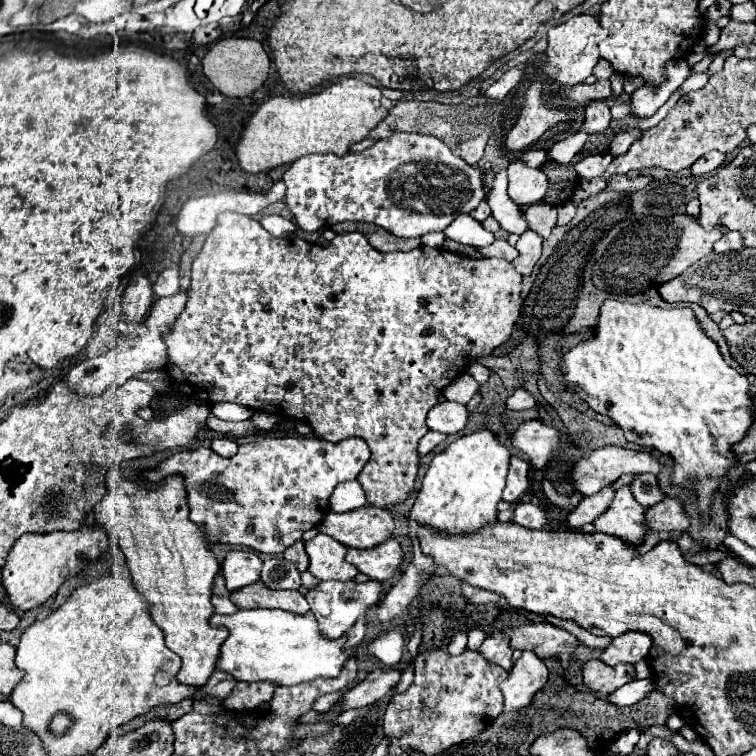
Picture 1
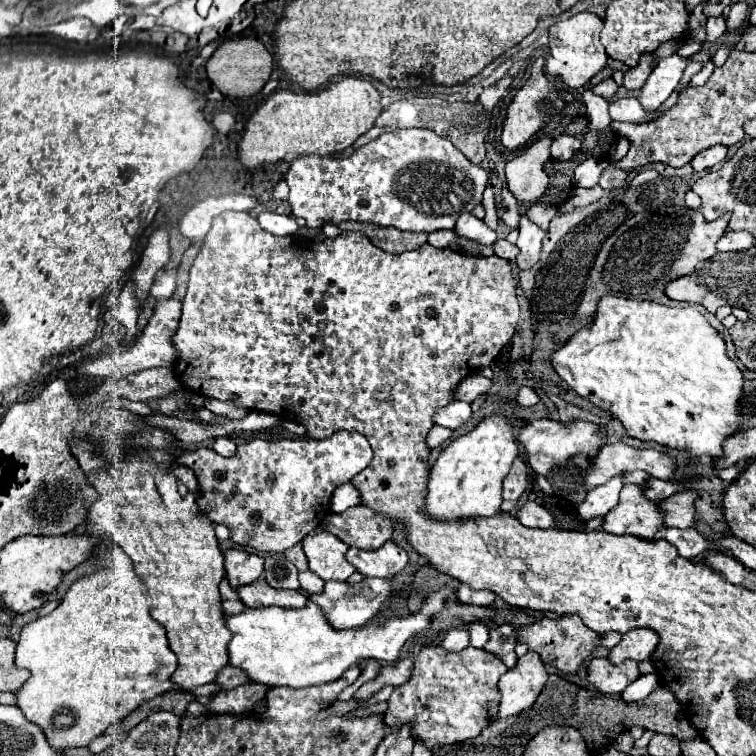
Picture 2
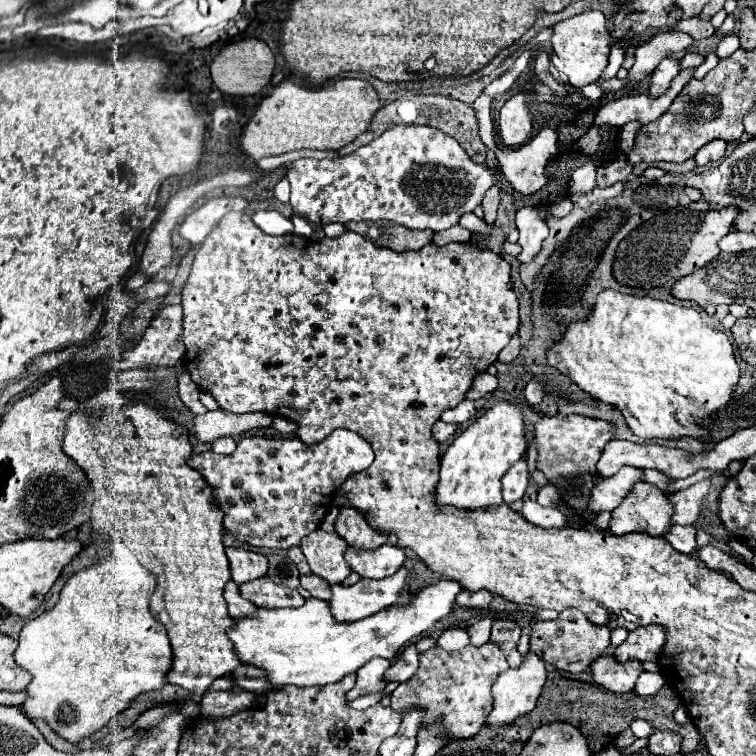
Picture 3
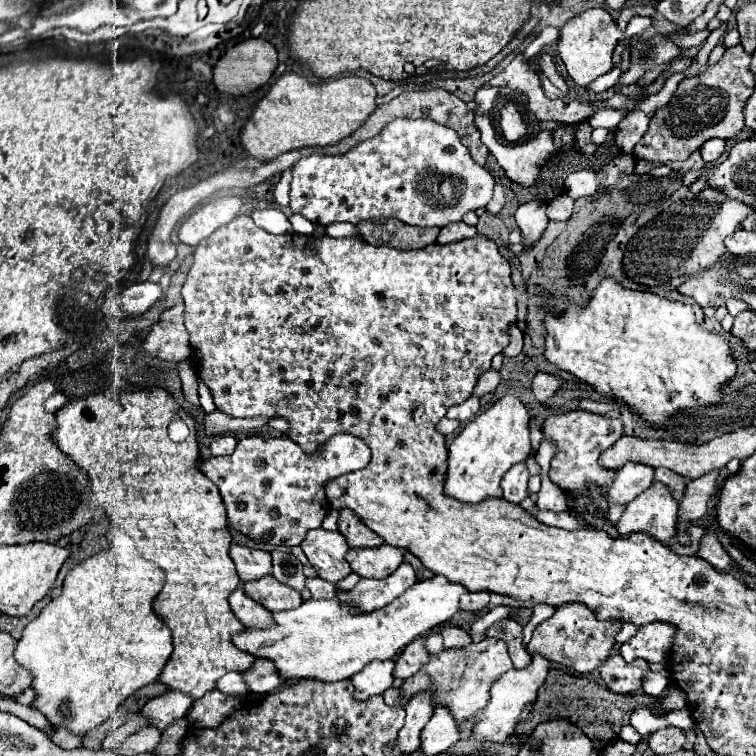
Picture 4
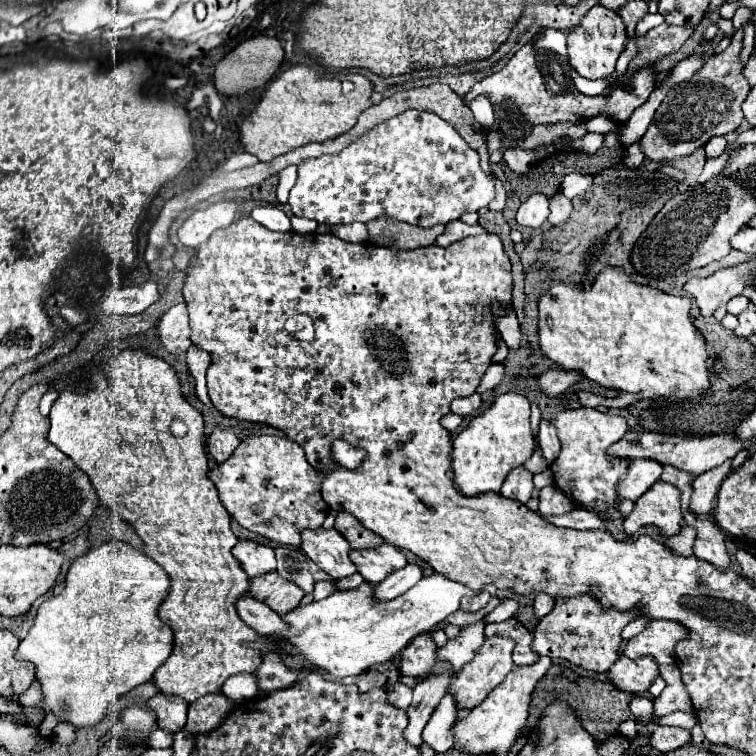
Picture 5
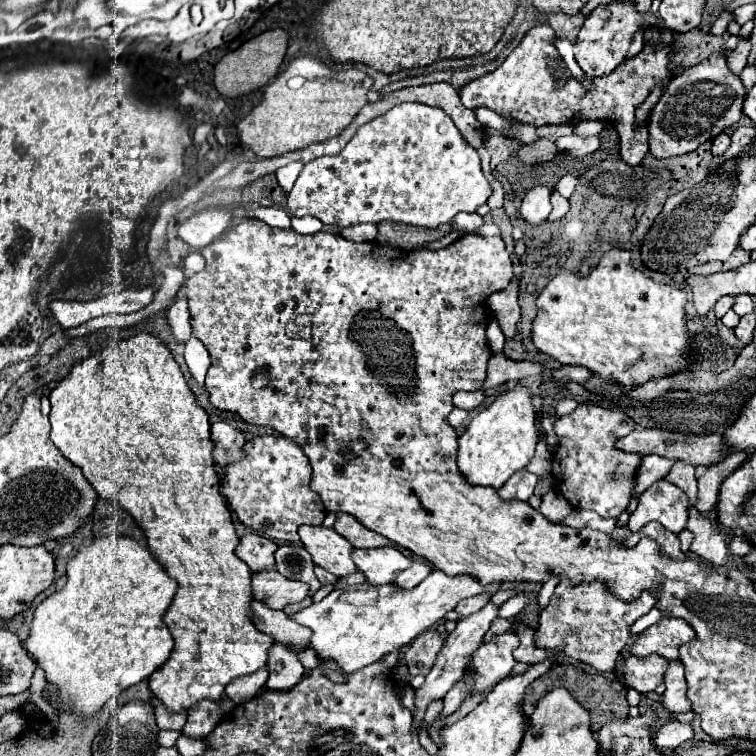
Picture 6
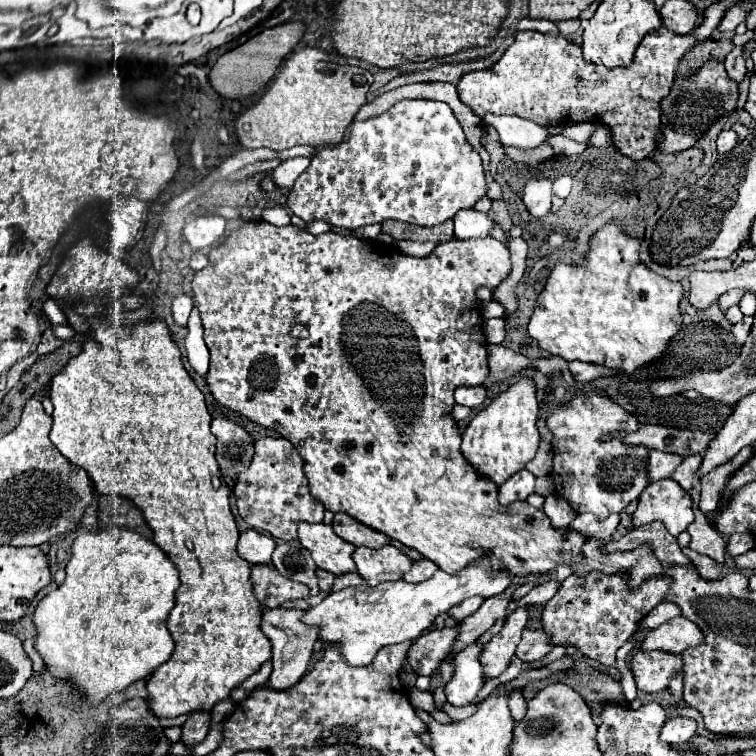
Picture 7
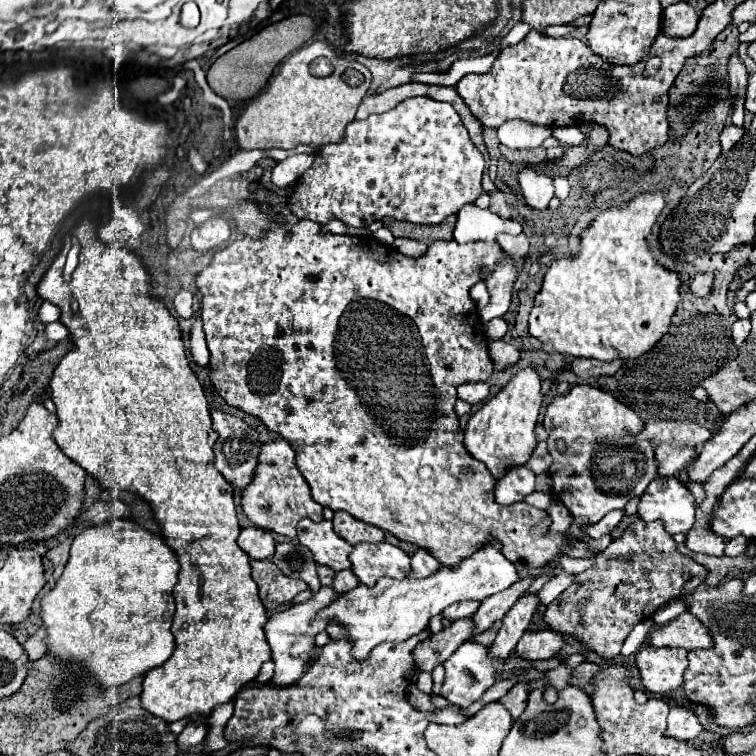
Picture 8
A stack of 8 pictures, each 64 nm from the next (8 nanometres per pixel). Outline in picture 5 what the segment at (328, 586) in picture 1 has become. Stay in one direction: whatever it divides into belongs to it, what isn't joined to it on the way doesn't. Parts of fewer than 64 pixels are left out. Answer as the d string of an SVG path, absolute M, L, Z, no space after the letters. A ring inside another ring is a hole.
M406 564L402 570L396 570L394 576L388 576L378 584L370 584L372 586L372 598L376 602L388 602L388 600L404 594L406 590L410 590L420 578L422 578L420 566Z

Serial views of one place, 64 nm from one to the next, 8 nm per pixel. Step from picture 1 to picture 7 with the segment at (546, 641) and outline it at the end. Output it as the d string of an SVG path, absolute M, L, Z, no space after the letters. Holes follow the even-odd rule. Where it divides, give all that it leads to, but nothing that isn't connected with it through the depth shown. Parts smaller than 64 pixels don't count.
M588 574L586 578L568 576L554 598L544 606L542 624L550 642L556 646L574 646L584 656L600 662L602 666L614 666L616 650L636 632L638 622L664 600L670 586L670 578L650 578L634 592L626 588L626 574Z

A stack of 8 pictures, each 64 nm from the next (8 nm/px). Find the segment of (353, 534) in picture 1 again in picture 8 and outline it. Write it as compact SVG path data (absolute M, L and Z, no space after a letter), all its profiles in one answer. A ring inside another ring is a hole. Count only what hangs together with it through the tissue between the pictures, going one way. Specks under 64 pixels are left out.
M336 512L332 524L334 524L334 532L350 544L360 544L360 542L378 544L384 540L384 532L380 528L364 524L360 520L352 518L348 512Z

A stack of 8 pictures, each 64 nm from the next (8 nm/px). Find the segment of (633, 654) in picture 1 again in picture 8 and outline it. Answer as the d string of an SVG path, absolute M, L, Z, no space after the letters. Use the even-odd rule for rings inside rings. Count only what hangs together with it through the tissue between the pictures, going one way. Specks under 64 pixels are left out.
M684 612L672 622L652 630L648 644L654 648L708 648L712 646L712 636L708 634L708 628L698 620L692 618L692 614Z

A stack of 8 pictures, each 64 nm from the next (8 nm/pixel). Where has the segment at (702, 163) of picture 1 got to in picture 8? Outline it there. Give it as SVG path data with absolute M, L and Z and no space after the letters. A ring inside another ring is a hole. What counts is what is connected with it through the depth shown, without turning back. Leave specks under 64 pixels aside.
M734 124L726 126L726 128L722 130L722 134L720 134L720 146L722 146L722 152L728 152L728 150L742 138L742 134L744 134L744 130L738 128L738 126L734 126Z

